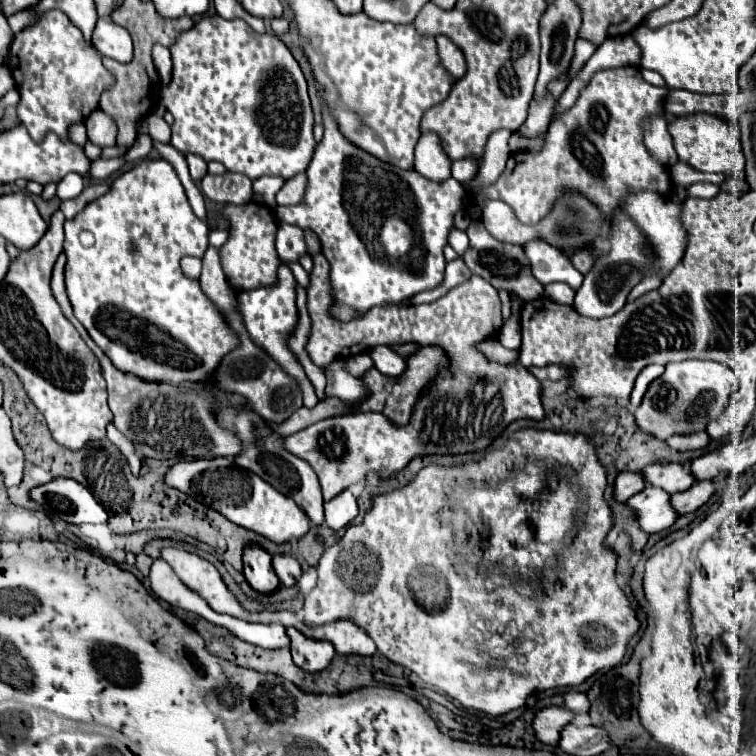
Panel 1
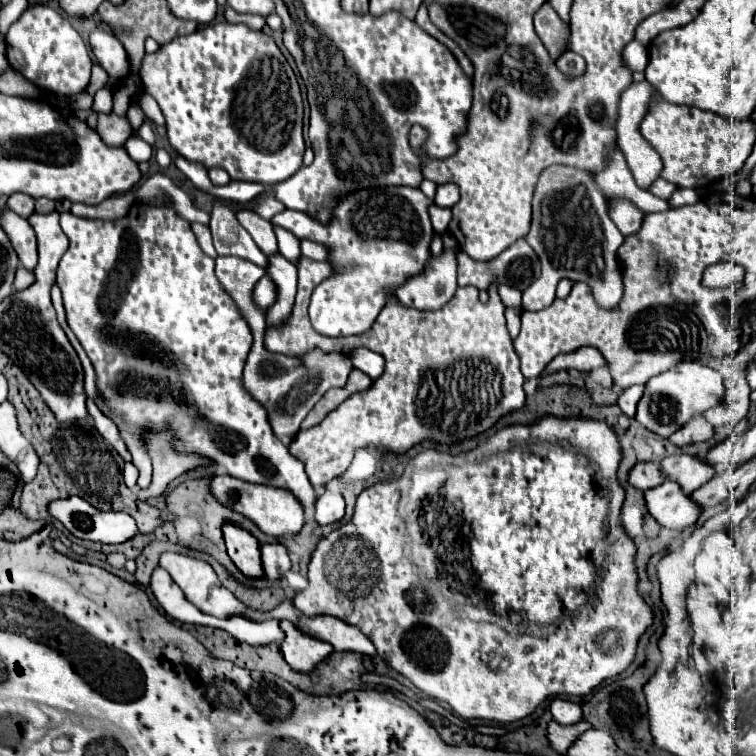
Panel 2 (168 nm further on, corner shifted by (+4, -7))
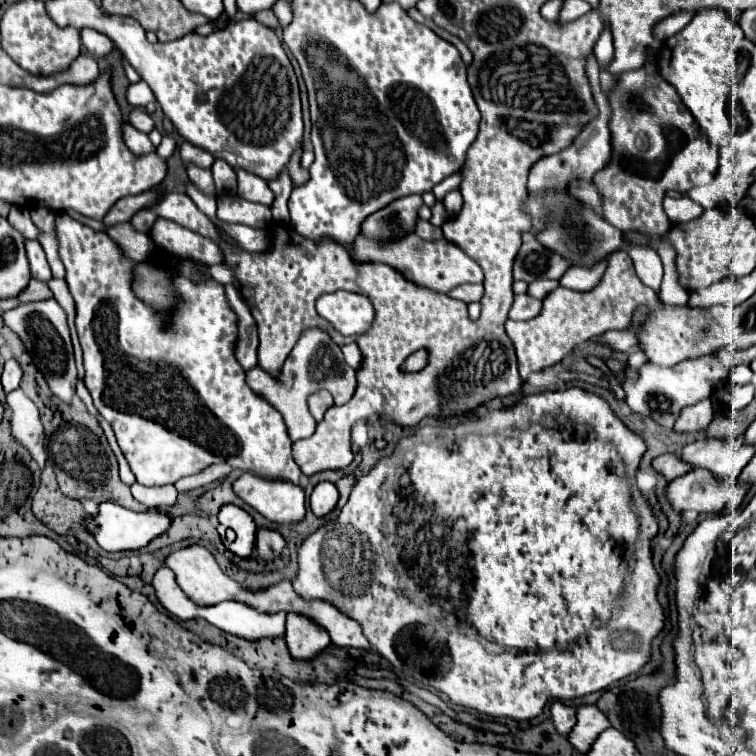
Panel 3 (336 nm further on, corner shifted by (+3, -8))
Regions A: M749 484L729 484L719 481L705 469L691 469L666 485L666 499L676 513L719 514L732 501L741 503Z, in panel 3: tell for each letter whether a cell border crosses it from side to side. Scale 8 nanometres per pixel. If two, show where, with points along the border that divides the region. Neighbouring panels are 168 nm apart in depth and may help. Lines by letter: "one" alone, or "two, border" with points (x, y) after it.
A: one

